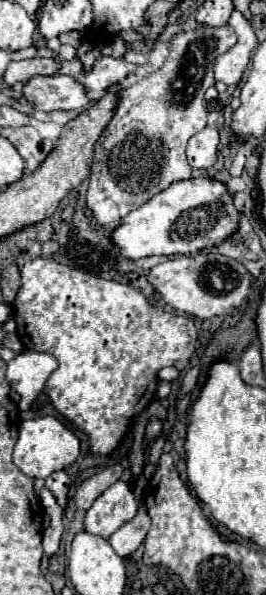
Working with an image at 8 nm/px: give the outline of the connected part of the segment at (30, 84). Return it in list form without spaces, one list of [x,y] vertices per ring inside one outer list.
[[[34,75],[24,83],[22,97],[40,111],[86,109],[88,99],[84,87],[68,75]]]

